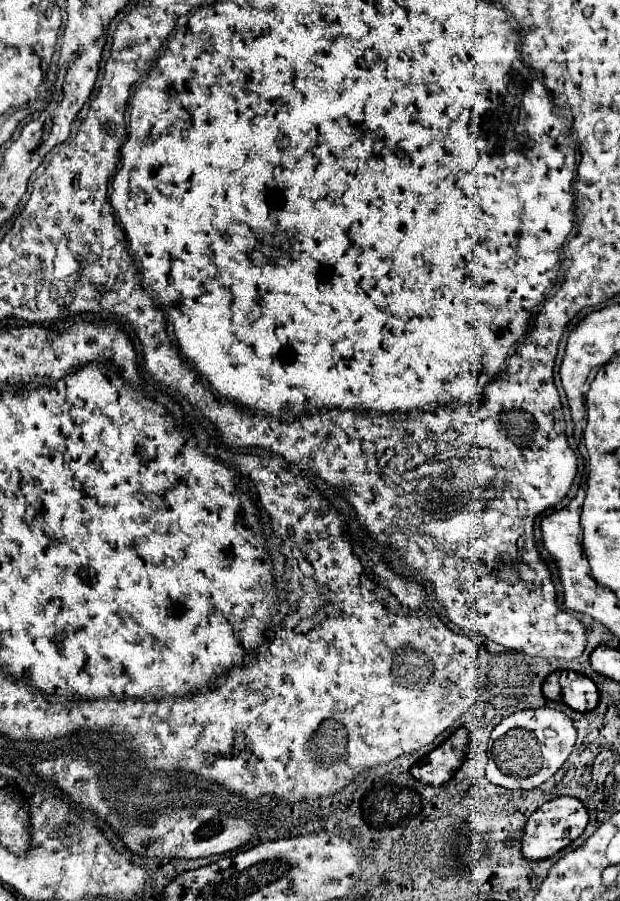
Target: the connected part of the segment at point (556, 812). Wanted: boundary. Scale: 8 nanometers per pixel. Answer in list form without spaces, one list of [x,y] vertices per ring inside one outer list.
[[[560,796],[542,804],[526,822],[524,838],[522,838],[522,854],[530,860],[542,860],[556,854],[558,850],[572,844],[578,836],[582,836],[588,820],[590,816],[588,816],[586,806],[582,806],[582,802],[578,802],[576,798]]]

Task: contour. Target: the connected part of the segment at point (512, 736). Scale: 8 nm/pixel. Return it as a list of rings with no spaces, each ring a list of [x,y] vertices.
[[[554,708],[520,710],[504,718],[492,730],[490,740],[494,762],[486,766],[486,778],[496,786],[512,790],[530,790],[554,776],[556,770],[566,762],[576,742],[576,728],[564,712]]]

